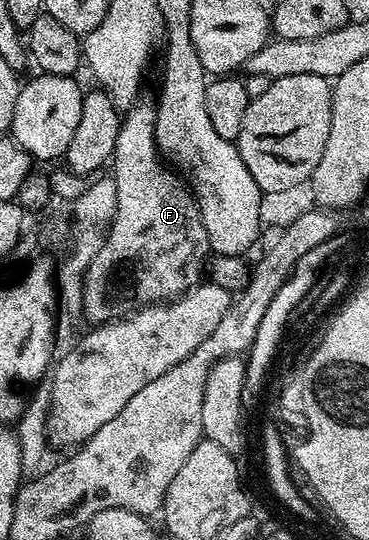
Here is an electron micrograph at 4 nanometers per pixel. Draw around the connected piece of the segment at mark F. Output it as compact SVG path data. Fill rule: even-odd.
M135 102L122 115L120 133L116 137L116 149L112 160L112 178L116 185L116 213L110 223L103 248L88 265L83 277L83 311L85 322L90 325L112 323L124 319L135 311L171 299L197 287L203 282L204 272L211 258L210 238L204 229L200 209L185 182L158 154L154 140L156 106L153 102Z

